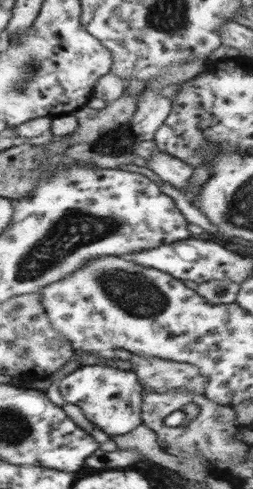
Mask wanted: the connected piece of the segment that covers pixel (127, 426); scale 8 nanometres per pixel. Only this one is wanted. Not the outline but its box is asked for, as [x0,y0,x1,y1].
[58,364,145,436]

